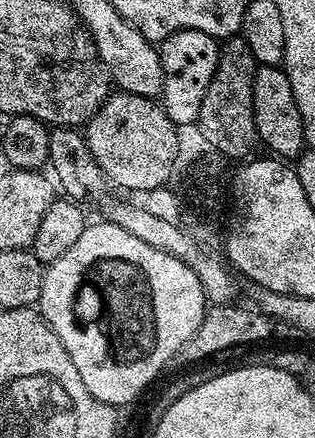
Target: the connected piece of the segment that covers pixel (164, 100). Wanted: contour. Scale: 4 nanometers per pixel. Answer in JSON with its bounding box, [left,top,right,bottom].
[159,30,220,127]

